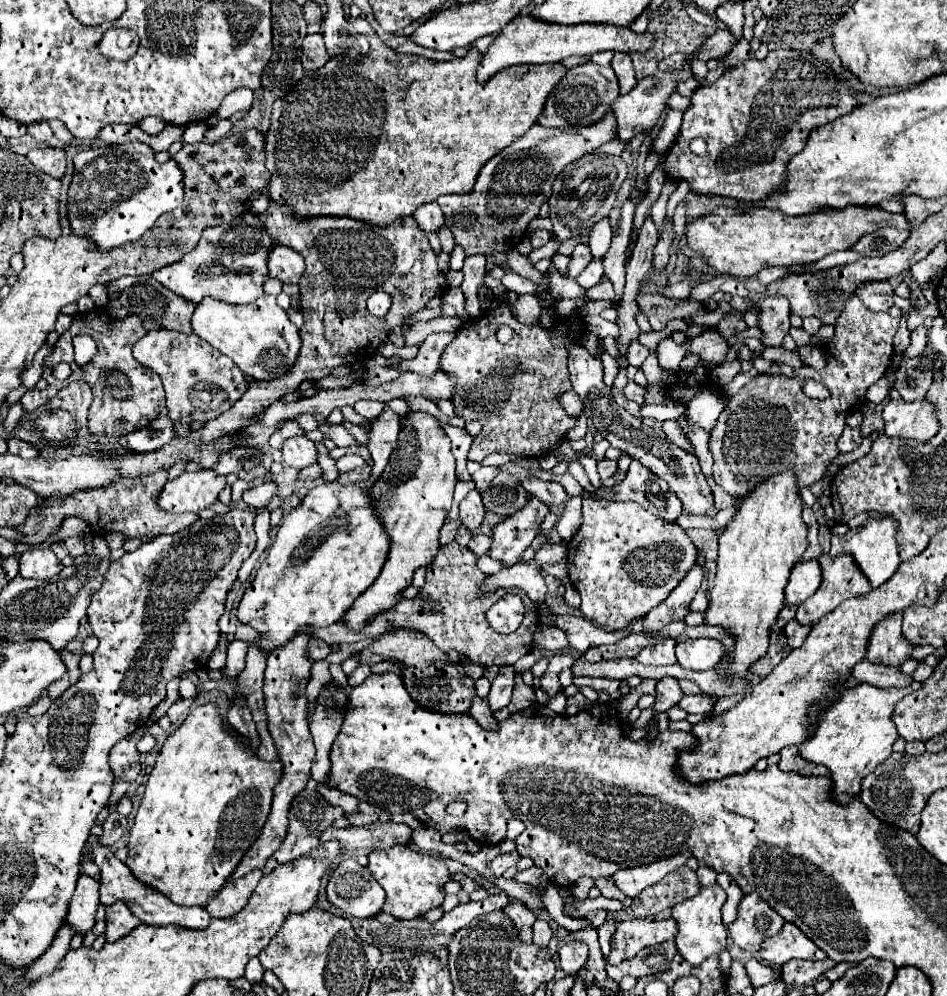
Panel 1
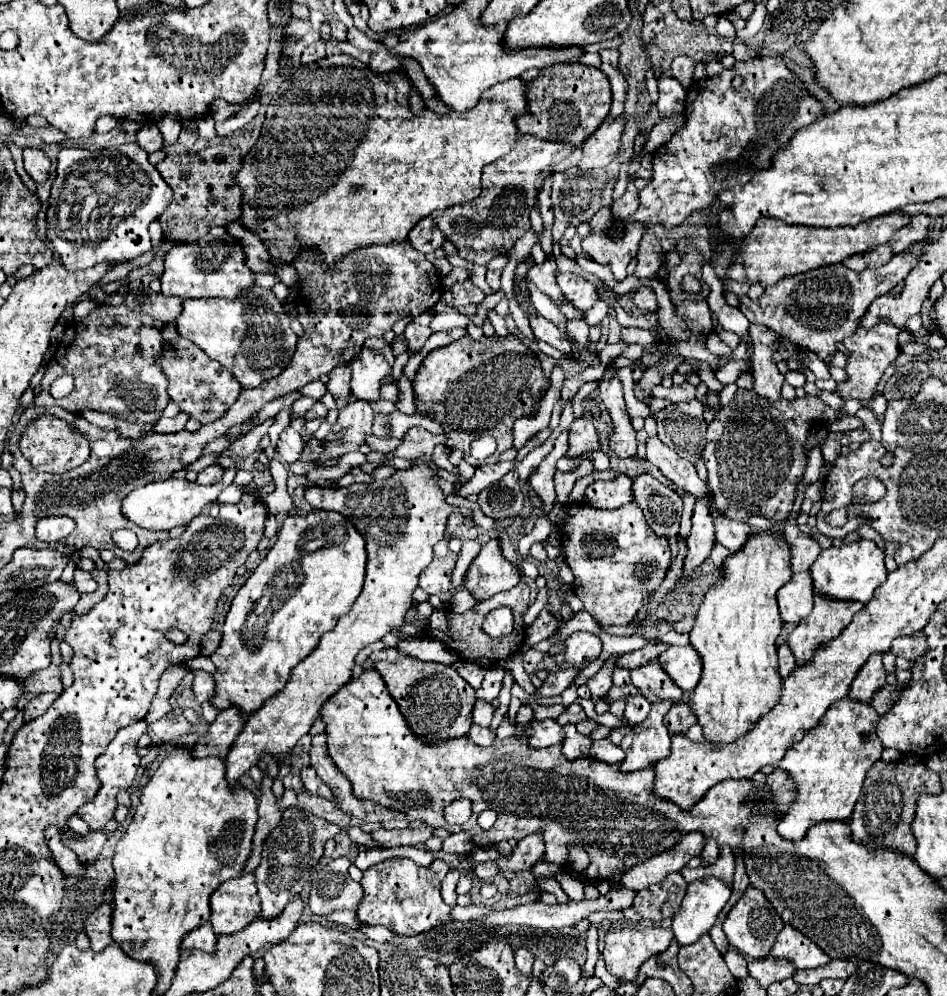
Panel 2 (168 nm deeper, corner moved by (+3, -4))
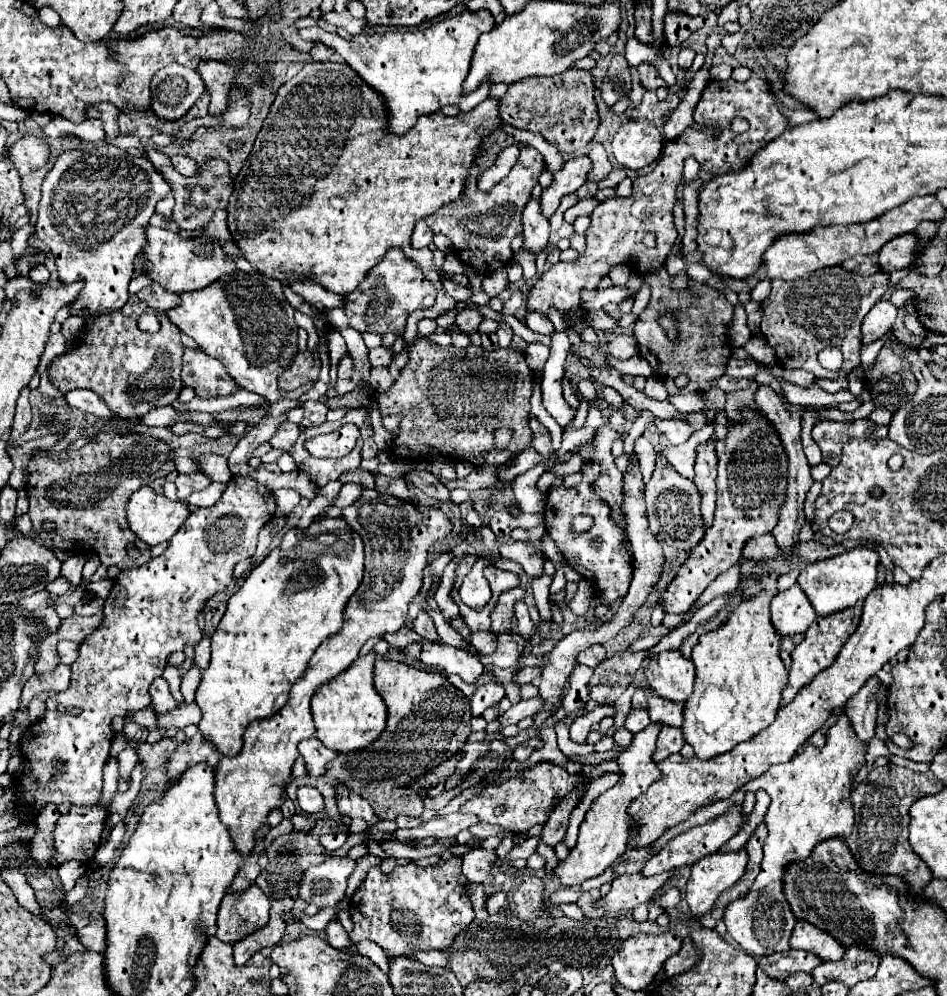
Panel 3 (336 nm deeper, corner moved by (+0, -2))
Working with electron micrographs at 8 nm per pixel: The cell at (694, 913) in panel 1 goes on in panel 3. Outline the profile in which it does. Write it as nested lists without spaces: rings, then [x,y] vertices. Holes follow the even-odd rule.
[[[743,848],[737,852],[717,852],[713,856],[701,858],[691,868],[691,876],[685,890],[691,918],[699,920],[703,914],[711,912],[719,894],[733,886],[745,874],[745,866],[747,854]]]

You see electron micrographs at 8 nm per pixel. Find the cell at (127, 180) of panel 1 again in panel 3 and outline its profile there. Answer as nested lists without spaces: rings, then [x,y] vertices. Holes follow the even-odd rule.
[[[103,144],[97,148],[77,148],[61,152],[53,164],[53,170],[43,180],[41,192],[43,196],[39,202],[39,218],[35,234],[51,248],[59,278],[63,282],[85,280],[83,290],[71,304],[73,308],[71,314],[79,314],[83,308],[87,308],[89,314],[119,310],[129,298],[127,286],[133,276],[135,256],[147,244],[149,218],[155,214],[155,204],[171,192],[169,184],[155,170],[151,160],[129,158],[125,150],[113,144]]]

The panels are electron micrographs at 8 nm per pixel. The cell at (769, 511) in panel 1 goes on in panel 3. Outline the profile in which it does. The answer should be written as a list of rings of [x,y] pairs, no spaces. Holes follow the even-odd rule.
[[[761,574],[757,578],[757,584],[761,584],[763,590],[747,600],[741,600],[737,608],[729,614],[729,620],[715,630],[703,632],[699,636],[697,646],[693,648],[691,660],[695,662],[697,678],[695,678],[695,690],[691,698],[685,702],[683,734],[685,734],[685,742],[693,746],[695,756],[703,760],[725,754],[733,750],[739,742],[759,734],[775,720],[775,714],[781,706],[781,692],[787,684],[787,668],[783,666],[783,660],[779,656],[781,634],[775,630],[771,622],[771,612],[769,612],[769,604],[779,592],[777,578],[779,578],[777,574]]]

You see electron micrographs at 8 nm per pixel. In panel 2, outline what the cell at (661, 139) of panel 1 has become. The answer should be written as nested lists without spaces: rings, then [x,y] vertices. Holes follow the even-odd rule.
[[[660,74],[658,92],[660,92],[660,98],[658,98],[656,106],[658,106],[658,112],[662,114],[662,120],[670,118],[672,114],[684,112],[684,108],[686,108],[686,104],[684,104],[686,90],[674,78],[668,78],[668,76]]]

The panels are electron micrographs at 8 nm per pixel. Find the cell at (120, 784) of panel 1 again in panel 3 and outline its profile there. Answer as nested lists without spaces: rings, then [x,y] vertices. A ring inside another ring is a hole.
[[[109,758],[105,762],[105,780],[103,780],[103,794],[101,794],[101,804],[97,806],[87,806],[83,810],[83,806],[71,806],[69,814],[63,814],[57,822],[57,828],[53,832],[53,838],[55,838],[55,856],[51,860],[53,866],[59,866],[67,860],[77,860],[81,864],[91,864],[93,862],[93,856],[101,844],[101,832],[103,832],[103,824],[107,820],[107,814],[109,814],[109,804],[111,804],[111,798],[117,794],[117,782],[119,782],[119,760],[117,758]]]

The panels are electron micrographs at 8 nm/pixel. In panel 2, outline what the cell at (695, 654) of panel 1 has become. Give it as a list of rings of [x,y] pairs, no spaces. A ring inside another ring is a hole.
[[[670,646],[658,656],[658,662],[664,672],[668,672],[668,676],[678,684],[678,688],[682,688],[684,692],[696,688],[702,674],[700,656],[696,654],[696,650],[692,650],[690,646]]]

